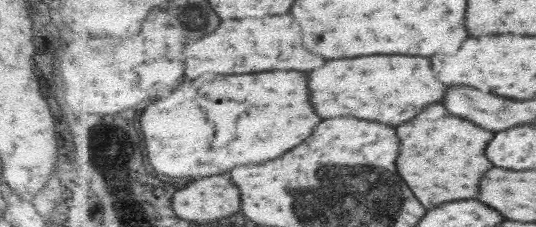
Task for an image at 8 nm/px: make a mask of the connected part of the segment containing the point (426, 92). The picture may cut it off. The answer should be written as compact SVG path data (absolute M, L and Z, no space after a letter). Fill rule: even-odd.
M360 56L352 60L330 60L324 68L312 72L312 94L312 102L324 118L358 116L384 124L402 124L420 116L426 106L442 102L448 94L448 86L436 80L428 56Z

